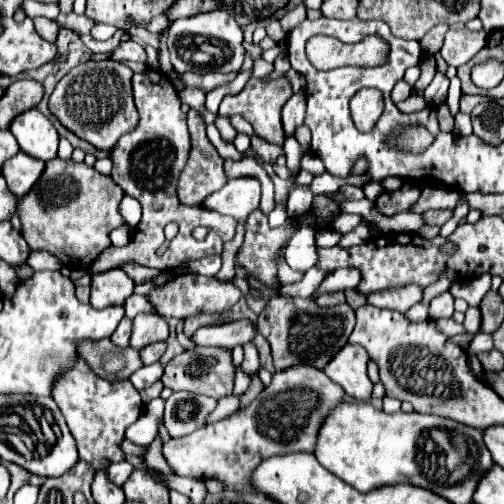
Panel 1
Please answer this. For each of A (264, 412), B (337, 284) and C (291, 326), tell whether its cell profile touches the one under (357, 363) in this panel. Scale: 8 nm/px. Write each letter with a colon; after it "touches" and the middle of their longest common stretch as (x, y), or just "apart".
A: touches (335, 382)
B: apart
C: touches (334, 355)

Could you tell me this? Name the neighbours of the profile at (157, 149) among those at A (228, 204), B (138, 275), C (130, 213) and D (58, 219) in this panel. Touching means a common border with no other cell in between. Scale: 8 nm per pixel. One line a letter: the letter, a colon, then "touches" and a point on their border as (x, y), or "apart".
A: touches (220, 212)
B: touches (143, 265)
C: touches (140, 205)
D: touches (118, 184)

